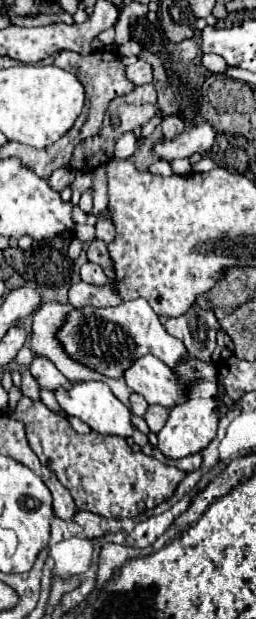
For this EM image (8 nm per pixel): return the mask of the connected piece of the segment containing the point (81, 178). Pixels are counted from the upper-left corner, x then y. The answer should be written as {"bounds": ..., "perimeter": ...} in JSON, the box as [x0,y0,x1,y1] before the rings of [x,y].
{"bounds":[71,171,93,220],"perimeter":[[[77,171],[73,184],[71,184],[71,202],[73,204],[73,216],[75,216],[75,220],[91,220],[89,214],[85,214],[85,212],[79,210],[78,203],[83,192],[92,187],[92,179],[93,172]]]}

